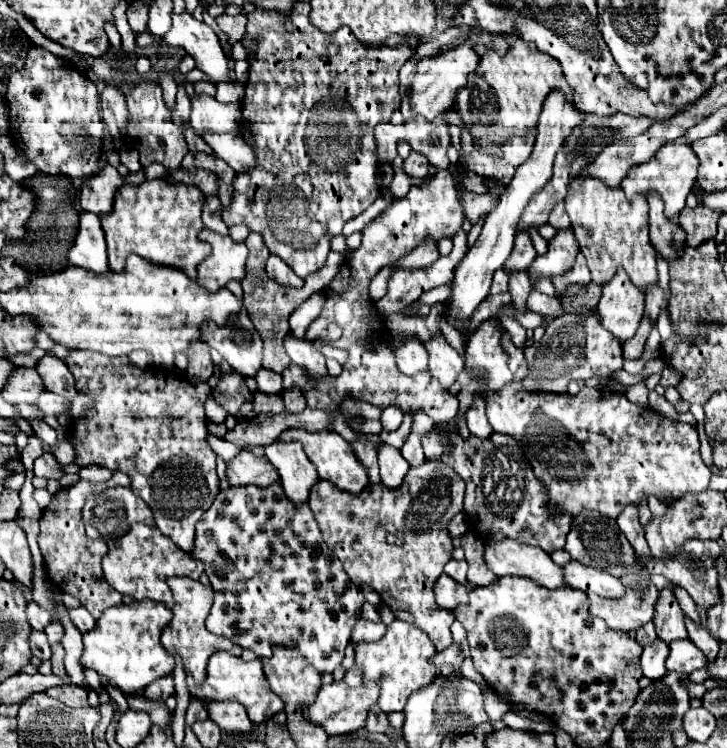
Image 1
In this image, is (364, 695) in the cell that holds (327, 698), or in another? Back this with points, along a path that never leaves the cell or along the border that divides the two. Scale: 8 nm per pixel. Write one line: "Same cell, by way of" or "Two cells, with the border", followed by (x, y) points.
Same cell, by way of (330, 703)

